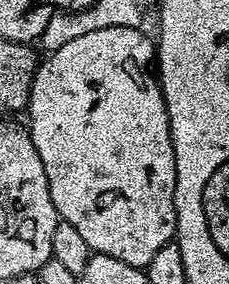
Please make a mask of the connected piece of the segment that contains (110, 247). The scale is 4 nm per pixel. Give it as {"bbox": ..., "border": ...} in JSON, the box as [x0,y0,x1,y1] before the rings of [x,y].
{"bbox":[26,28,176,268],"border":[[[98,28],[98,32],[86,32],[86,36],[77,36],[70,44],[62,44],[62,48],[51,51],[48,59],[41,61],[36,68],[36,77],[32,79],[32,91],[28,97],[26,115],[27,129],[32,136],[32,143],[42,160],[42,168],[46,172],[46,180],[50,188],[50,200],[54,200],[57,215],[63,221],[74,224],[75,230],[86,240],[93,254],[114,256],[114,260],[122,260],[122,264],[130,264],[147,268],[150,260],[158,256],[158,252],[167,242],[176,237],[176,161],[172,147],[172,133],[168,109],[164,103],[164,93],[160,90],[160,79],[154,73],[156,46],[143,34],[143,29],[130,28]]]}

